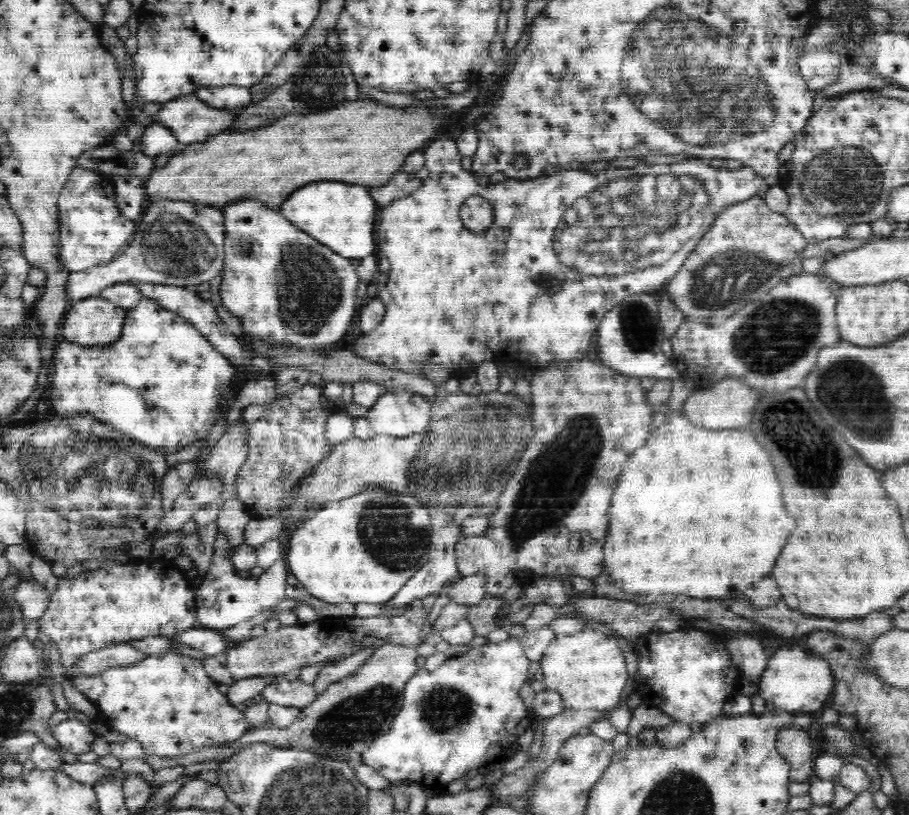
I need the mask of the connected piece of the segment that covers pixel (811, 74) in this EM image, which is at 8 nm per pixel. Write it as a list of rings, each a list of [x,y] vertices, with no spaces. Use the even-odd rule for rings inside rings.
[[[812,48],[800,57],[800,76],[810,90],[819,91],[826,85],[838,82],[841,66],[839,55],[837,49]]]

